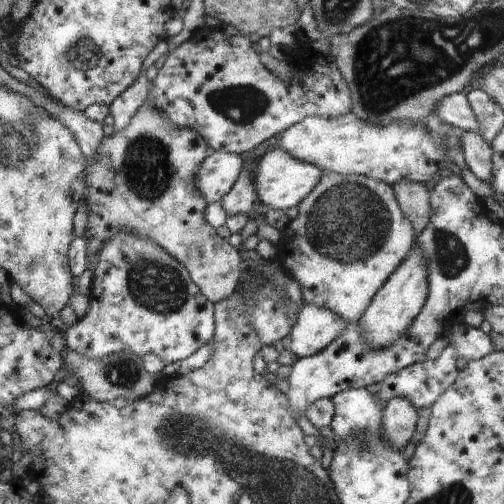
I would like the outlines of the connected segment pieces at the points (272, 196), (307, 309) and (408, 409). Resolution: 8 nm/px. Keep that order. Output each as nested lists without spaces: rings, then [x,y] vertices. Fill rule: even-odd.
[[[280,147],[270,150],[260,159],[254,171],[254,186],[258,200],[266,208],[286,211],[292,206],[298,206],[315,190],[316,183],[326,174],[323,169],[316,168],[315,164],[296,160],[296,157],[290,156]]]
[[[304,304],[292,327],[290,350],[298,359],[312,356],[341,336],[347,324],[326,308]]]
[[[406,398],[390,400],[386,405],[384,438],[396,448],[403,450],[413,438],[419,409]]]

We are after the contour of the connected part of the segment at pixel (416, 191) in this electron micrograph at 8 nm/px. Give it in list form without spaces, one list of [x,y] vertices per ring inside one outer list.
[[[400,180],[391,186],[398,197],[399,207],[407,215],[408,220],[415,227],[417,233],[428,226],[432,209],[430,206],[430,193],[424,184]]]

